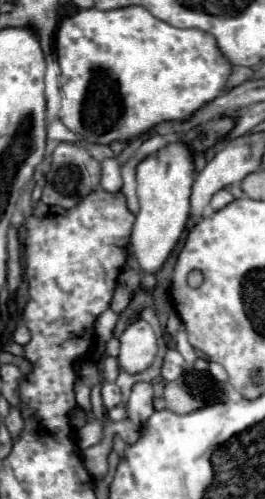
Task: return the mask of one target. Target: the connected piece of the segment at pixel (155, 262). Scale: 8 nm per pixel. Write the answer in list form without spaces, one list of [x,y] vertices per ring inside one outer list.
[[[173,142],[165,146],[157,154],[147,156],[137,166],[137,194],[141,210],[131,232],[131,254],[133,258],[137,258],[141,272],[157,274],[177,246],[189,220],[189,196],[193,176],[193,158],[183,142]]]

